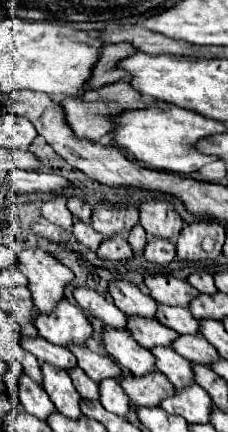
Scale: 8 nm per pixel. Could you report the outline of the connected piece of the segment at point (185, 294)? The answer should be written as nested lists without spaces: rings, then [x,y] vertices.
[[[147,276],[145,286],[149,288],[151,296],[165,306],[187,308],[189,302],[199,294],[189,282],[177,280],[173,276]]]

